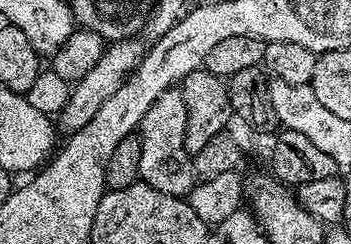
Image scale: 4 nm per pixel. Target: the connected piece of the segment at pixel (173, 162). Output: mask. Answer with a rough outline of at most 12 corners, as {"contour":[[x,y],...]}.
{"contour":[[182,89],[161,92],[139,124],[139,176],[157,192],[190,195]]}

